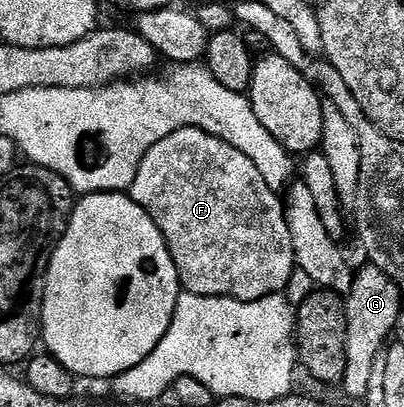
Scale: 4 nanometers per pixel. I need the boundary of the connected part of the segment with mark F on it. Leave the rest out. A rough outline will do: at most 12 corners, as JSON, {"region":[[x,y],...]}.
{"region":[[198,126],[127,191],[181,289],[254,302],[298,269],[285,203]]}

